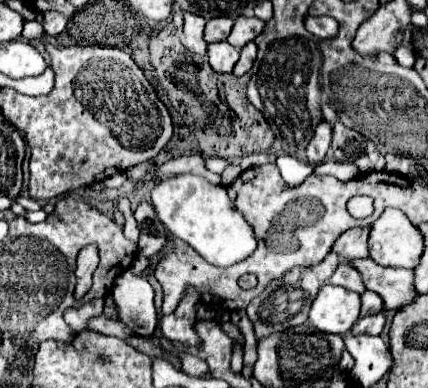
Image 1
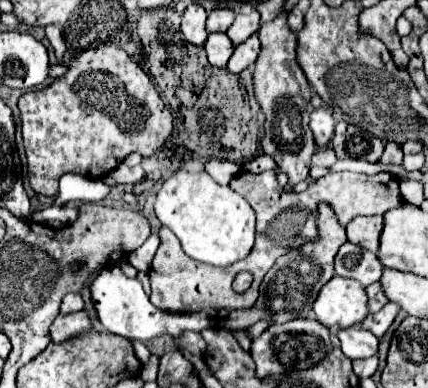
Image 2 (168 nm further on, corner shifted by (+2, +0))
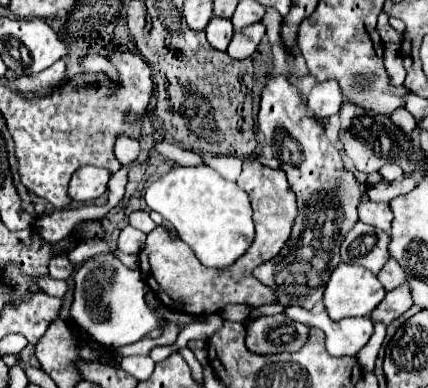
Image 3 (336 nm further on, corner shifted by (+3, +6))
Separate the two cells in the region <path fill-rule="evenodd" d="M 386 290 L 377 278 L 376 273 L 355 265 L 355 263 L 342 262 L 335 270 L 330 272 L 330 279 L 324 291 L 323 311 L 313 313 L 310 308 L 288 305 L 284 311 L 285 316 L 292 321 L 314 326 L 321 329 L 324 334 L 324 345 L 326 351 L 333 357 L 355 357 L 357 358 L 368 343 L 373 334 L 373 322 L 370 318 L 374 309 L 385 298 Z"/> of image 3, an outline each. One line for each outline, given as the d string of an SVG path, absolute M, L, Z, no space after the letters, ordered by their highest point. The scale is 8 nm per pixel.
M342 262L335 270L330 272L330 279L324 291L324 307L331 319L340 321L348 317L371 316L374 309L385 298L386 290L377 278L376 273L355 265L355 263Z
M288 305L284 314L292 321L321 329L325 349L333 357L357 358L373 334L370 316L348 317L334 321L329 317L326 308L320 313L313 313L310 308L304 309L296 305Z

